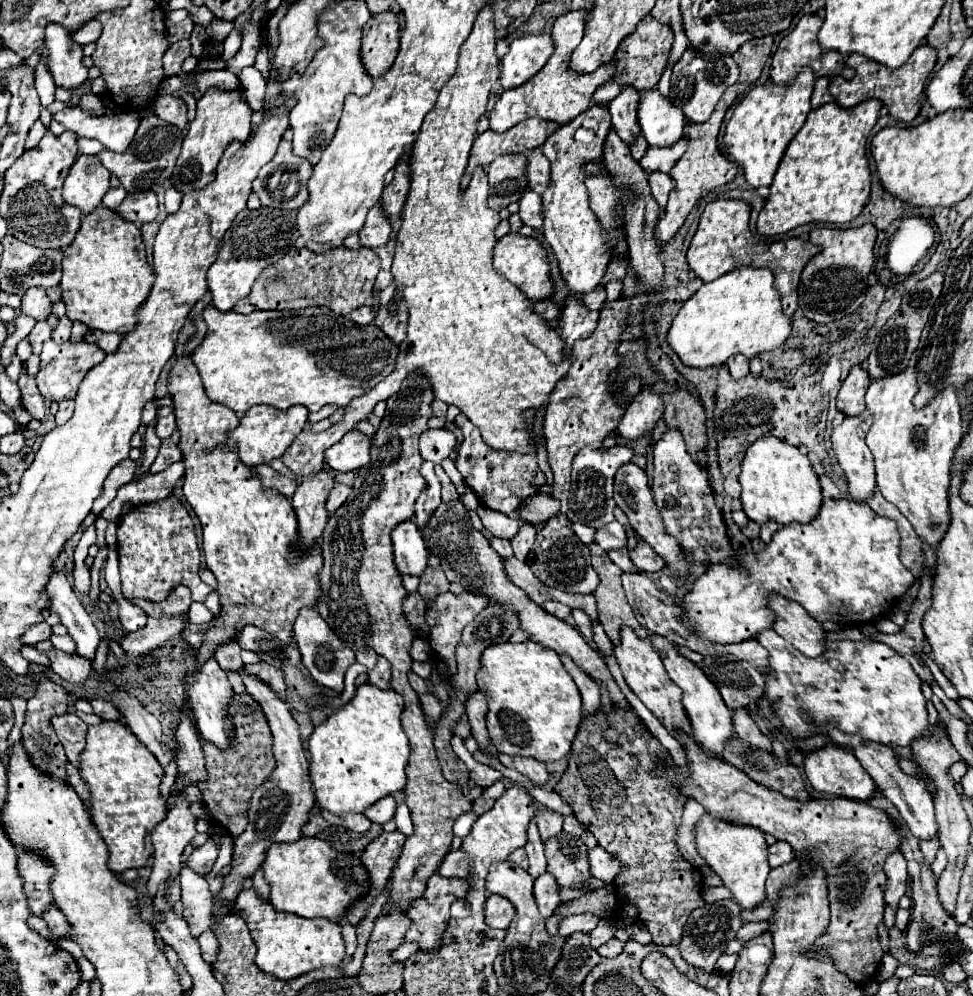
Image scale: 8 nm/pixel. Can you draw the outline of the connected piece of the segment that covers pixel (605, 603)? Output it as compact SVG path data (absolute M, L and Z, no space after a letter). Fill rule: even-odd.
M589 544L589 550L593 556L593 568L601 580L597 590L593 592L597 598L599 622L603 624L609 640L613 642L613 646L621 642L621 626L629 626L639 638L647 638L647 628L641 628L641 624L633 616L633 610L629 608L629 602L625 600L625 592L621 586L621 568L613 564L605 550L597 548L597 544Z

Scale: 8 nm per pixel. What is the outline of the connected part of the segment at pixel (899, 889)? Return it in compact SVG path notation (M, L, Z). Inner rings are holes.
M893 852L889 854L889 858L883 864L883 872L887 876L887 884L885 884L885 902L889 906L897 906L899 900L905 896L907 892L907 860L903 858L901 852Z

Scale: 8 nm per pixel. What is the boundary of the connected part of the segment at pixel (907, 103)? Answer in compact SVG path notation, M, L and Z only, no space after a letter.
M927 44L917 48L917 52L913 52L913 56L907 60L907 64L901 66L901 68L895 68L895 70L885 68L883 64L877 64L875 60L869 60L861 54L851 54L847 58L847 66L855 68L857 74L851 80L835 76L829 84L829 92L835 98L835 102L843 108L851 108L851 106L859 104L867 98L877 98L887 106L891 116L895 116L897 120L909 124L921 110L919 100L921 100L921 94L925 90L925 82L927 82L931 70L933 70L935 62L937 62L937 50L927 46Z

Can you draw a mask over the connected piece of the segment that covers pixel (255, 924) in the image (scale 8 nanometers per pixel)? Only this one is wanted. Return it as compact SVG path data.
M245 888L237 898L237 914L243 914L249 924L253 942L257 946L255 964L281 980L297 978L305 972L323 968L323 966L339 966L345 958L345 944L341 936L341 926L327 918L301 918L287 912L277 912L269 900L261 898L253 888Z

